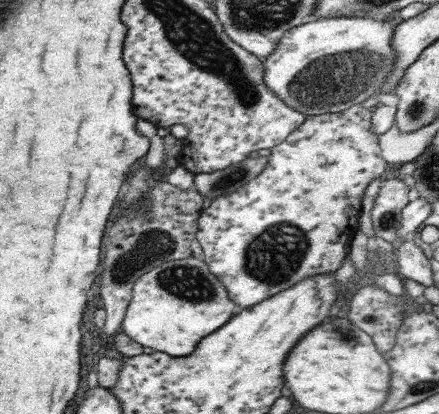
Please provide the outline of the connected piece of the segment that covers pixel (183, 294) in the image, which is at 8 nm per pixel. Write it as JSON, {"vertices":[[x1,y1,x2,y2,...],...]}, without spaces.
{"vertices":[[170,260,136,280,122,332,154,351,175,357,190,356,203,339,220,331,243,310,228,295,226,285,212,273,206,260]]}

